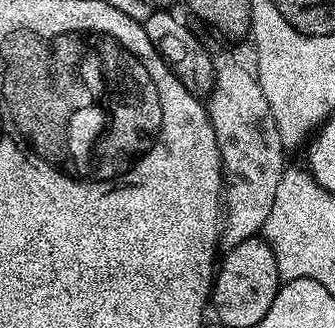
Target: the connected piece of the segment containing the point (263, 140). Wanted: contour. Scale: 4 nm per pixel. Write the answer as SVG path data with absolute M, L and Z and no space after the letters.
M228 60L225 64L222 62L216 64L216 87L208 96L206 100L206 107L208 110L208 117L210 122L214 126L214 134L218 138L218 146L220 147L220 160L224 163L224 175L226 177L226 187L224 190L223 198L226 205L226 223L222 228L222 244L225 249L238 246L238 242L246 242L246 238L257 235L263 229L266 217L270 214L270 206L274 206L274 193L278 191L278 181L282 179L282 174L286 167L286 161L284 161L284 152L286 152L286 146L282 142L282 138L278 134L278 122L274 118L274 114L270 110L270 102L266 102L266 94L262 94L262 86L259 80L251 71L248 72L240 64L235 64L234 61Z

